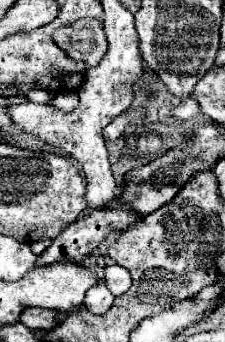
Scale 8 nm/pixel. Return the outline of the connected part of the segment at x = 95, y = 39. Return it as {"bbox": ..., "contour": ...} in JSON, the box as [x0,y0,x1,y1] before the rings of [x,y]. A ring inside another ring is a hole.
{"bbox":[53,18,108,68],"contour":[[[83,18],[83,20],[77,20],[73,26],[59,28],[53,34],[53,40],[71,58],[87,62],[89,68],[99,64],[99,60],[103,58],[108,48],[101,22],[91,18]]]}

